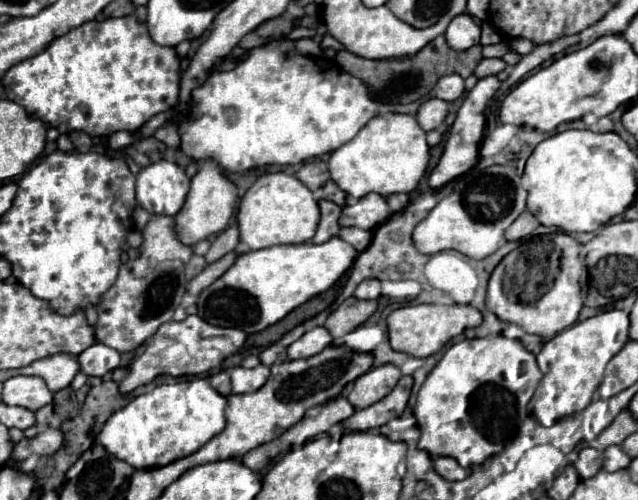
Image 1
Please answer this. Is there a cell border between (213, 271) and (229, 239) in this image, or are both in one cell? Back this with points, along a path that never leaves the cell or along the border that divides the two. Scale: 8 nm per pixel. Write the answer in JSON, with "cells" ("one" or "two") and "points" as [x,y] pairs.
{"cells":"two","points":[[206,265],[213,264],[213,262],[219,261],[219,258],[222,258],[223,256],[225,256],[225,254],[234,252],[236,249],[240,248]]}

